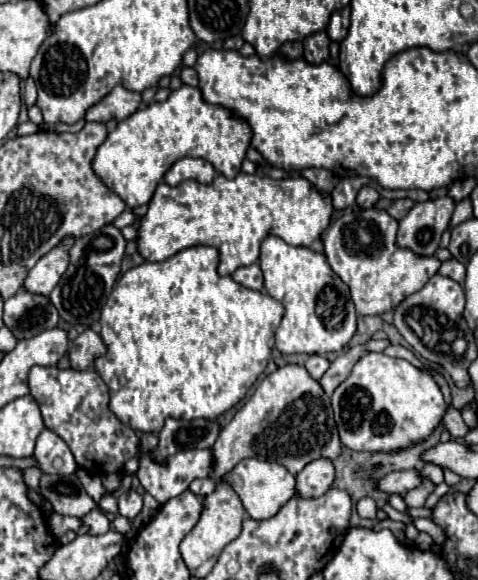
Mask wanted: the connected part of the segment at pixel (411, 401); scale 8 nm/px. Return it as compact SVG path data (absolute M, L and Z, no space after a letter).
M386 353L364 355L354 365L352 375L332 393L332 407L340 441L352 451L396 451L412 447L414 443L428 439L442 423L442 417L446 413L446 401L436 381L428 373L416 369L412 363L388 357Z

